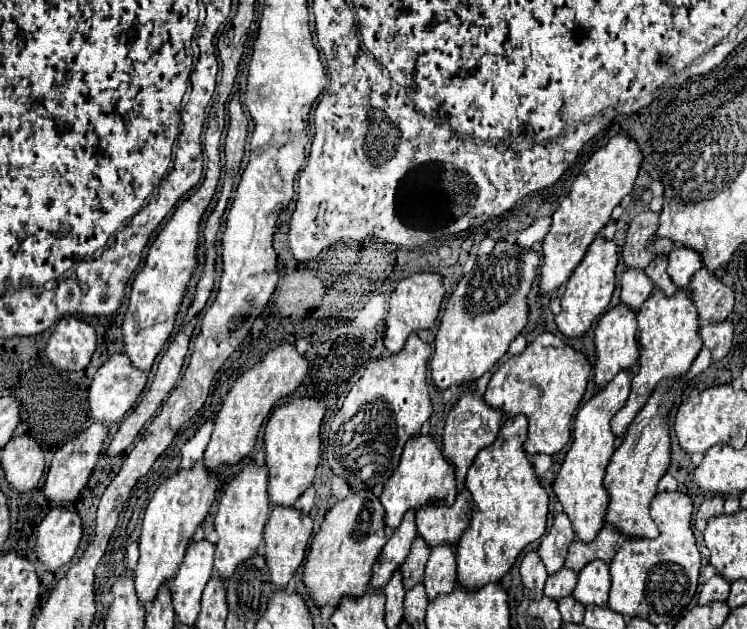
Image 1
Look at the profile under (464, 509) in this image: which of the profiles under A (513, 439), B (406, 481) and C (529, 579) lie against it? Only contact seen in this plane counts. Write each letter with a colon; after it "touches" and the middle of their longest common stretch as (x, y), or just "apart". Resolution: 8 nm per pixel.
A: touches (470, 514)
B: touches (439, 501)
C: apart

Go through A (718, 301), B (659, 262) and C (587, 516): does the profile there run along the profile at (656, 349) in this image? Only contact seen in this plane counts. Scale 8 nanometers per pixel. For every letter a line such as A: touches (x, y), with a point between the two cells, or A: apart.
A: touches (694, 304)
B: touches (664, 292)
C: touches (622, 406)

